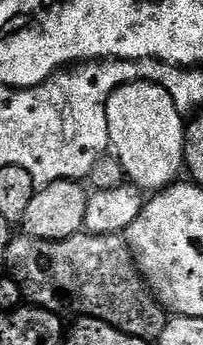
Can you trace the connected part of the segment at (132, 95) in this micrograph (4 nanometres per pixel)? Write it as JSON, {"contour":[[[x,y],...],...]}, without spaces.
{"contour":[[[142,79],[128,80],[118,87],[107,103],[107,123],[109,124],[109,140],[116,156],[121,158],[121,165],[126,174],[139,180],[146,190],[160,191],[169,188],[178,180],[181,168],[187,165],[187,121],[181,118],[182,106],[169,94],[164,85]]]}

